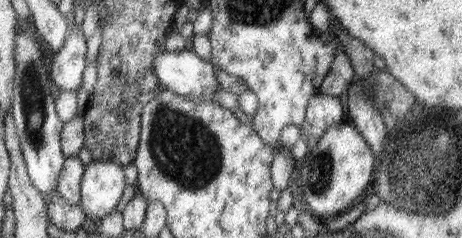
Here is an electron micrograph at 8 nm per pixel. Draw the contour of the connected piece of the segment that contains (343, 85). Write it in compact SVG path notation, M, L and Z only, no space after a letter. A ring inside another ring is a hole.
M339 43L338 55L334 59L334 67L331 73L322 81L319 92L325 95L337 97L347 91L355 81L354 66L351 65L349 55L345 53L344 47Z

